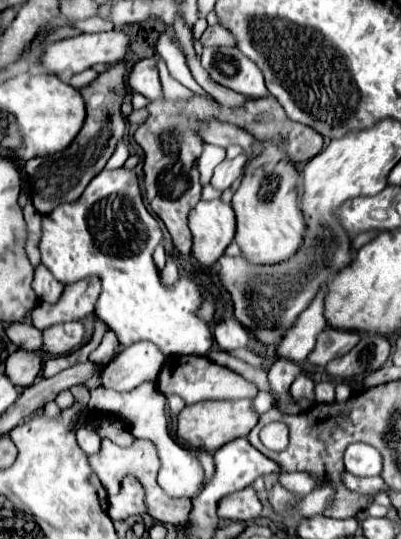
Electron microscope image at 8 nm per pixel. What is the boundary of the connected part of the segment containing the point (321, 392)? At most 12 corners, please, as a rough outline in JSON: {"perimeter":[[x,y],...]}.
{"perimeter":[[316,384],[316,402],[334,402],[334,384]]}

